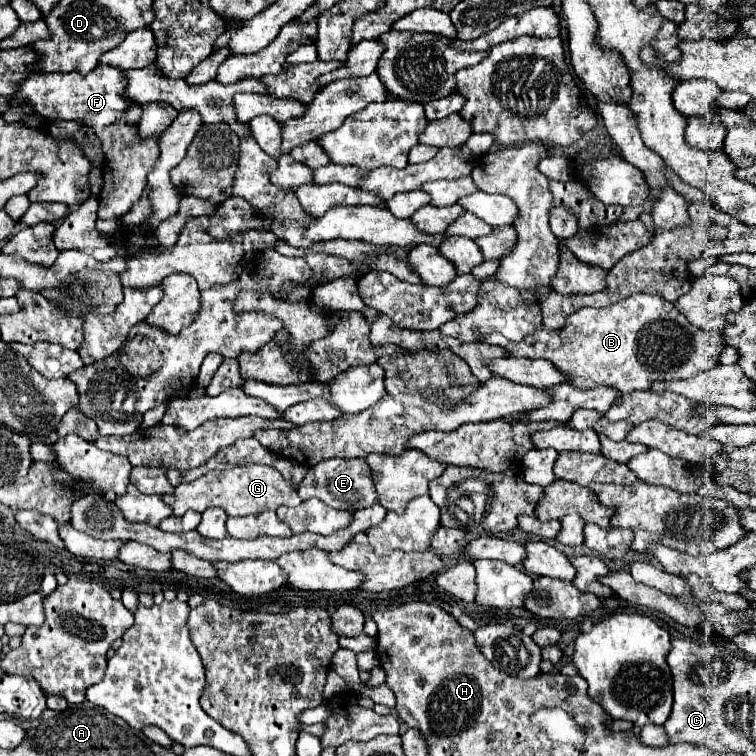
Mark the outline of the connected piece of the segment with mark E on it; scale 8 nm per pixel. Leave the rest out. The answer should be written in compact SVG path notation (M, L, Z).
M332 458L332 460L318 462L316 466L312 466L308 470L306 478L298 484L298 494L300 494L302 500L320 498L328 506L348 510L348 512L354 512L354 510L360 510L360 508L366 508L366 506L372 506L372 504L378 502L378 494L376 494L374 482L370 478L368 464L364 460Z

